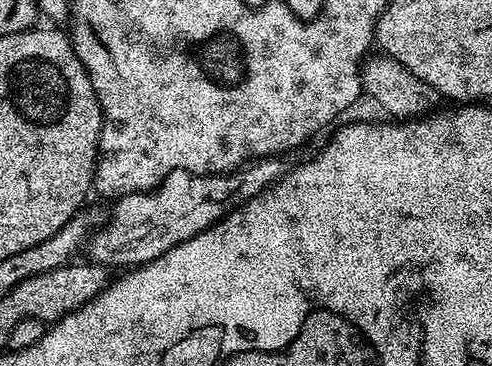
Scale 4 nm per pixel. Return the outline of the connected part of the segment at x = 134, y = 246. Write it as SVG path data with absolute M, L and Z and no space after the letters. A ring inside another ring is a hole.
M276 156L257 158L239 170L222 174L192 174L188 170L175 170L154 190L147 190L144 194L124 194L111 203L112 215L108 223L106 218L88 239L87 257L97 266L109 268L145 266L150 260L170 252L170 248L178 243L198 236L198 232L206 232L206 228L223 220L231 210L237 210L266 187L274 185L282 173L280 161Z

